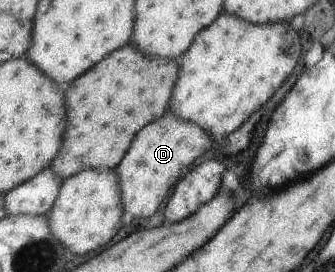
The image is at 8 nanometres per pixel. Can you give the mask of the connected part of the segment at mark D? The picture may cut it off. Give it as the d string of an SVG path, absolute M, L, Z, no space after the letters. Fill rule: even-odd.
M164 113L160 119L142 127L132 139L120 165L114 169L123 213L130 213L134 218L152 215L168 195L170 187L184 173L185 167L210 149L213 140L199 125L188 120L180 121L170 113Z

